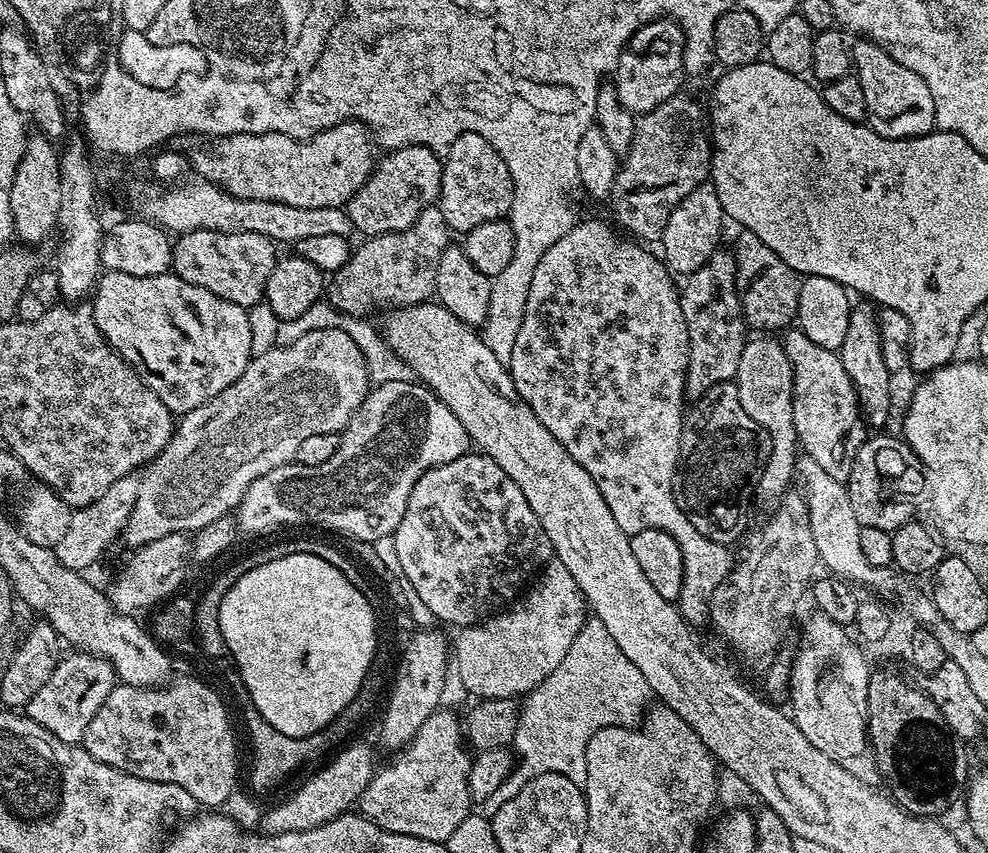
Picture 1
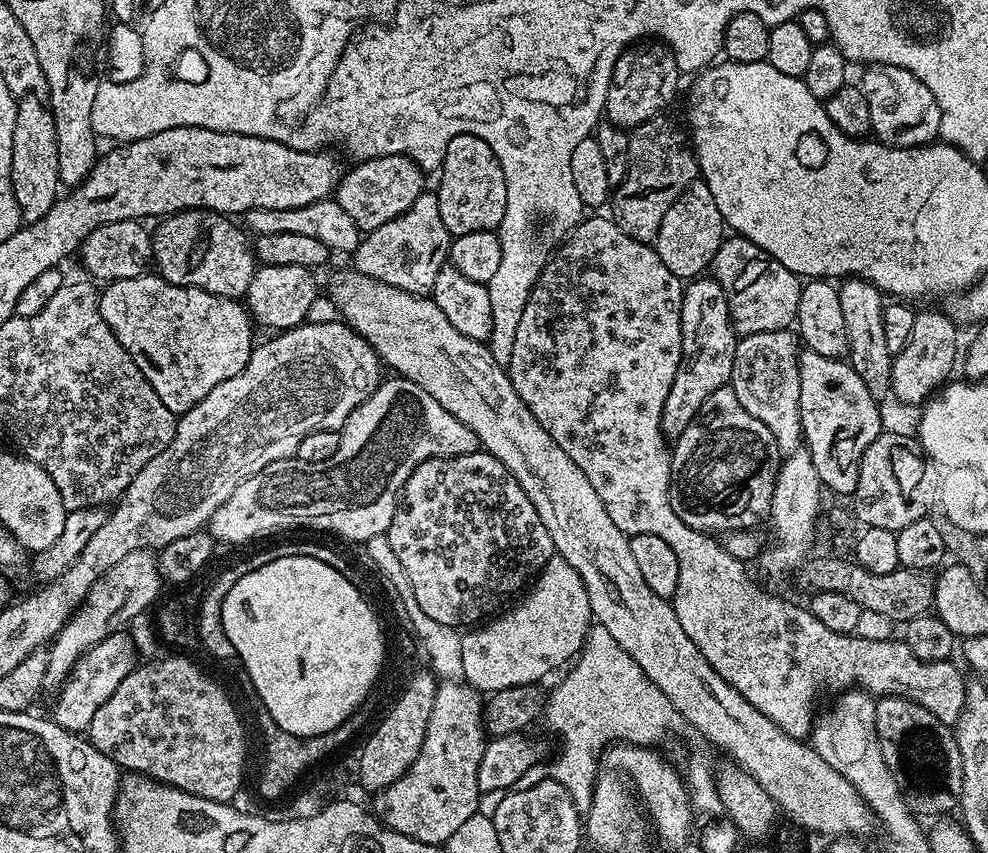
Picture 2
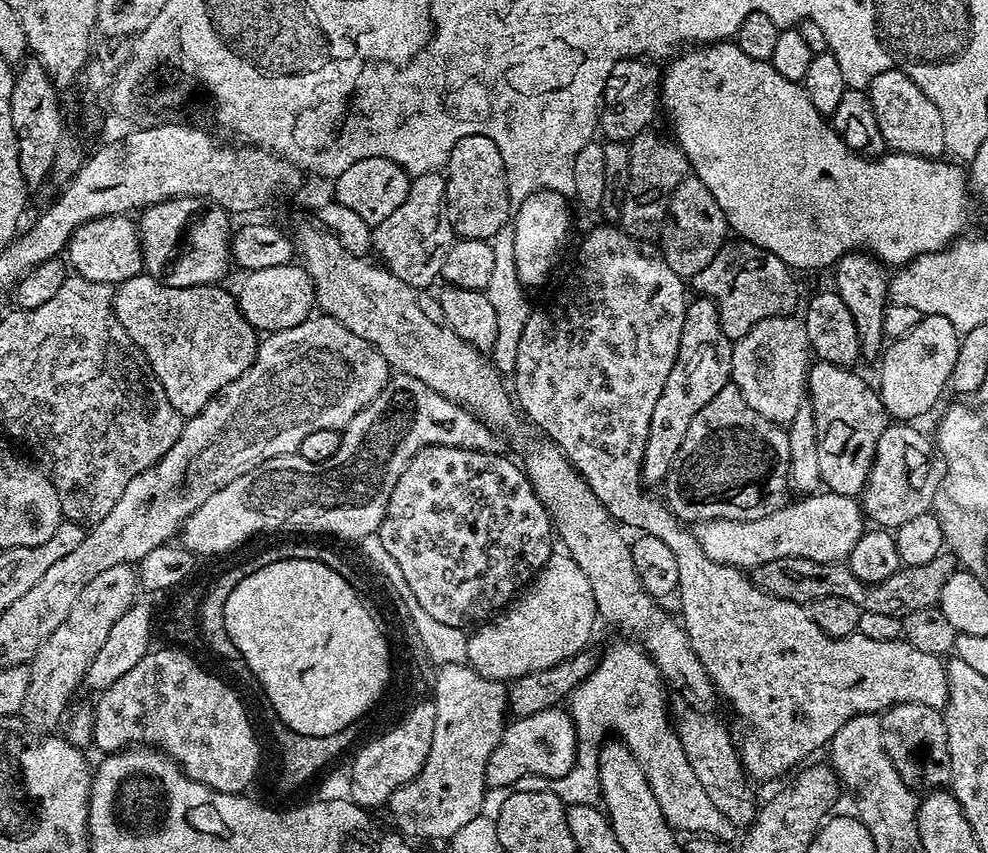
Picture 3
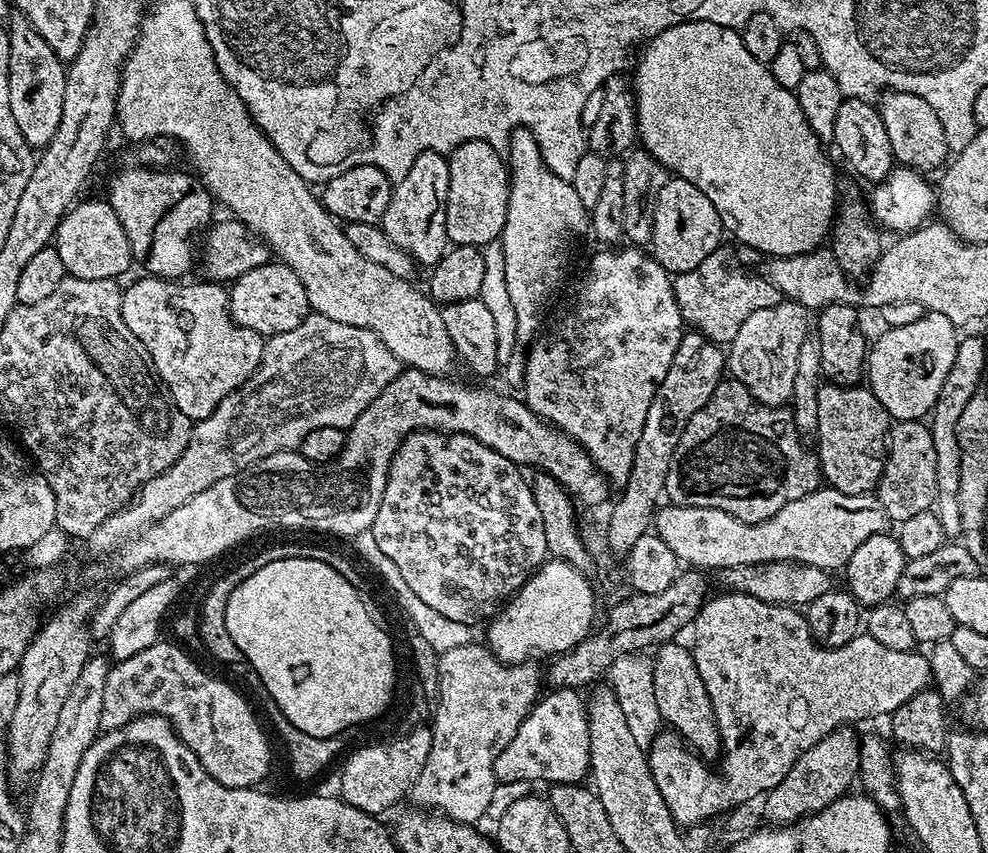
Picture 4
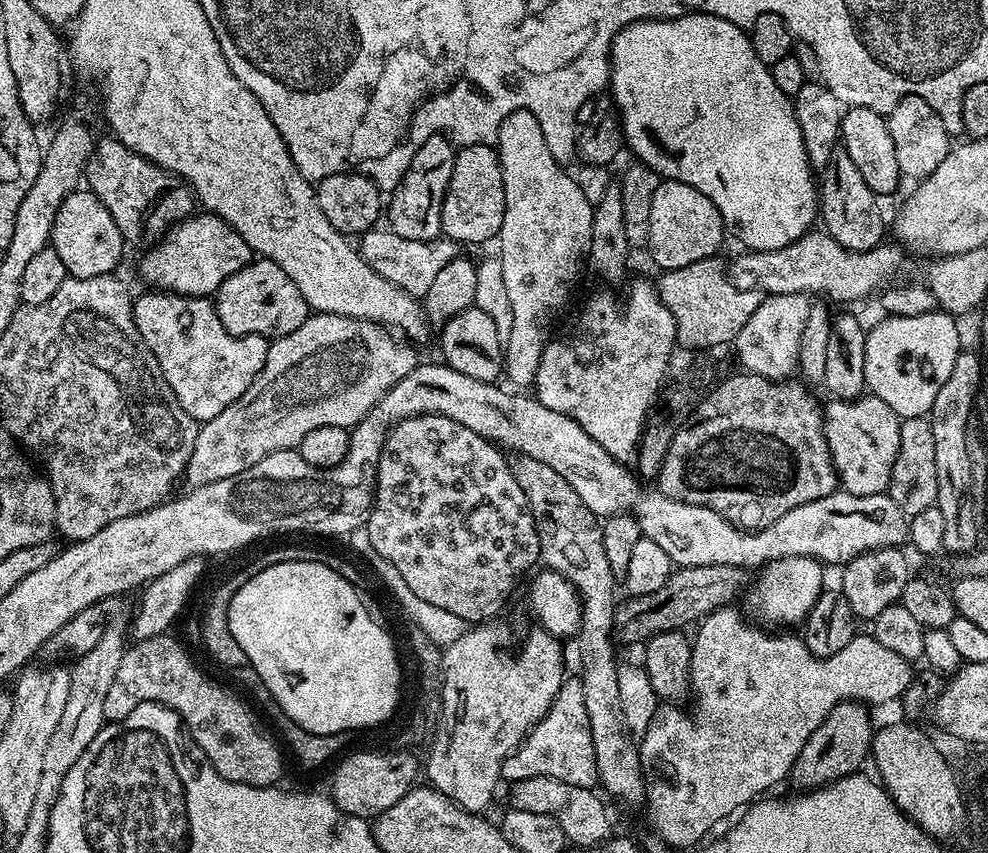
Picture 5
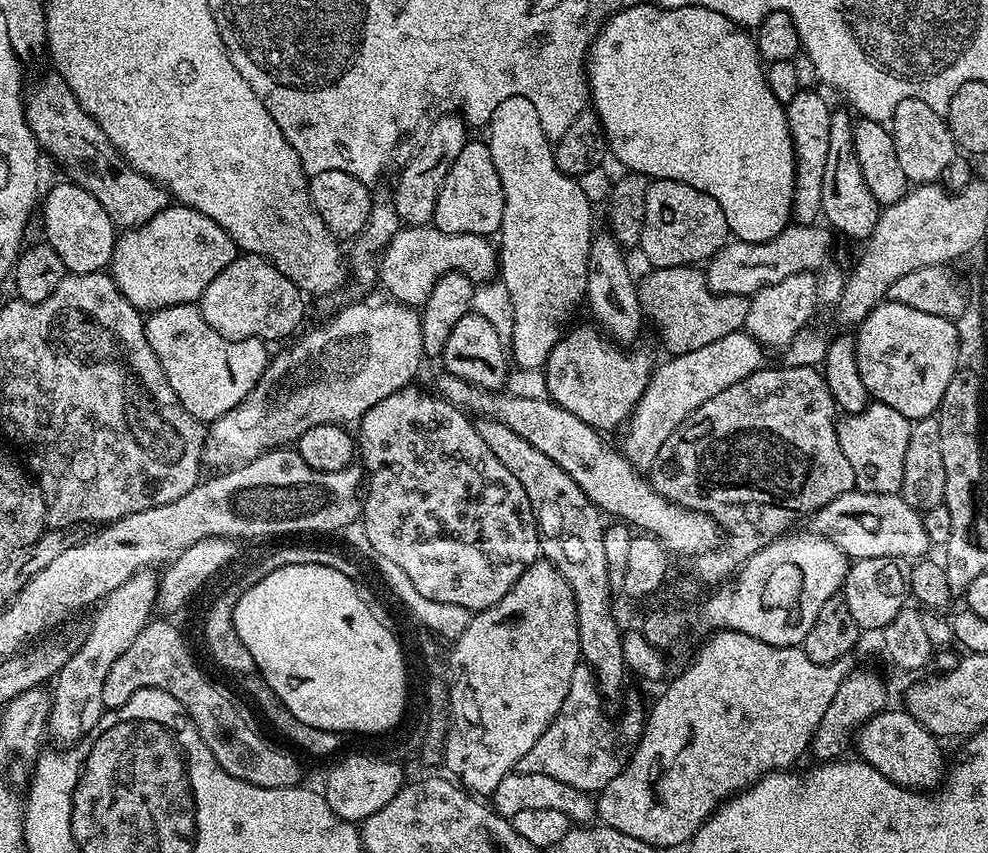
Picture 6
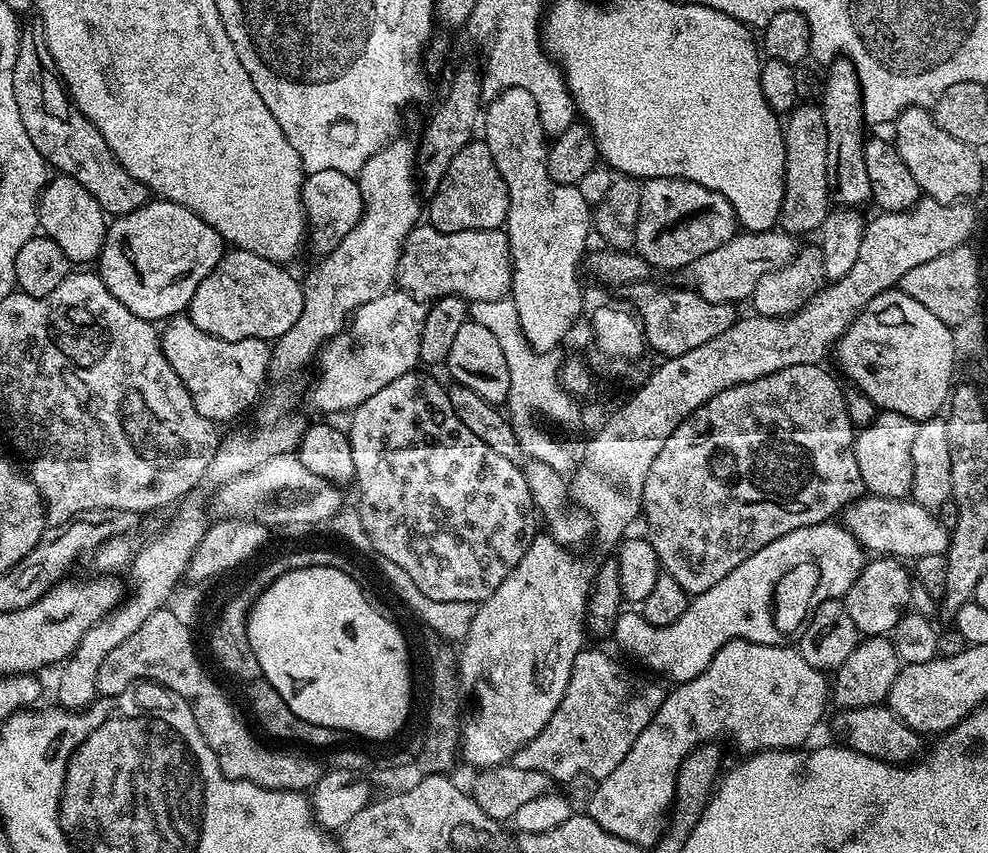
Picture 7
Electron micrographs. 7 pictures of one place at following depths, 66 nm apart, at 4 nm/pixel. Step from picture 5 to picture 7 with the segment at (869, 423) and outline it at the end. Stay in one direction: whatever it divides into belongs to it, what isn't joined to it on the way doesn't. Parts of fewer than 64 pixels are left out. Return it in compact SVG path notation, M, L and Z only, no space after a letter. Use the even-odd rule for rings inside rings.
M881 411L866 427L856 432L854 458L858 458L858 474L871 495L895 500L905 499L912 491L914 466L910 450L914 446L917 421L897 412Z

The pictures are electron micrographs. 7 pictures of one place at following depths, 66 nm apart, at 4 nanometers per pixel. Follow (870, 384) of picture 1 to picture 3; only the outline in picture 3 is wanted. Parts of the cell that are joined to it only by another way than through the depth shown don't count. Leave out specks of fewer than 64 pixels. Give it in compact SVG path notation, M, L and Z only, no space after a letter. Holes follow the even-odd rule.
M853 250L846 253L842 259L836 261L835 272L834 291L840 295L842 302L846 302L846 307L854 318L854 326L858 326L861 357L865 361L867 359L872 362L879 361L886 347L882 318L885 308L890 303L888 298L889 273L884 273L887 272L885 265L881 264L875 256L863 250Z

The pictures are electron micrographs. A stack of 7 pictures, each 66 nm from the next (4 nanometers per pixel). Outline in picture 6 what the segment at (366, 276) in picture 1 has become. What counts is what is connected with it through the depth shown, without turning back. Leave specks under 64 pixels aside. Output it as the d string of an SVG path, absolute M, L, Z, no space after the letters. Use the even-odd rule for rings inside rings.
M459 114L438 118L438 122L434 122L434 126L426 130L426 138L420 140L412 157L404 161L399 169L400 181L396 184L396 194L393 194L392 200L396 205L396 212L400 215L401 225L431 225L434 202L438 202L438 190L442 190L442 182L446 182L446 174L450 174L450 166L454 166L454 158L458 158L462 146L466 146L469 139L469 125L464 123L463 116Z

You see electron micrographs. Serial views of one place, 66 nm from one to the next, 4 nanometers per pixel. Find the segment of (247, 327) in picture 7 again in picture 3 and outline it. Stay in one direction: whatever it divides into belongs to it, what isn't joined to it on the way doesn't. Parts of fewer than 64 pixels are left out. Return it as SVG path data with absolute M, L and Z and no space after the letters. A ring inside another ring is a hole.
M299 263L283 264L282 266L270 266L266 270L254 270L243 277L244 285L238 291L238 303L246 322L256 329L260 334L271 334L290 330L302 322L306 322L308 317L313 315L316 308L316 288L312 285L312 279L306 269Z

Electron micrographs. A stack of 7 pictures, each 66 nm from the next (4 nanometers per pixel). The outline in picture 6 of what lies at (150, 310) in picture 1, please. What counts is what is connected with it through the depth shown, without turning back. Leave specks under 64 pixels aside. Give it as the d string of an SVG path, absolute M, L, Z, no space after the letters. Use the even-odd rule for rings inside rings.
M195 303L155 309L145 319L144 333L150 342L150 350L154 350L174 394L178 394L178 402L182 402L187 412L201 422L217 420L222 418L222 414L234 410L234 406L243 402L246 394L250 394L250 390L254 390L254 386L260 383L262 374L268 369L270 351L268 352L269 345L265 341L254 338L245 340L222 338L218 330L214 330L204 321Z

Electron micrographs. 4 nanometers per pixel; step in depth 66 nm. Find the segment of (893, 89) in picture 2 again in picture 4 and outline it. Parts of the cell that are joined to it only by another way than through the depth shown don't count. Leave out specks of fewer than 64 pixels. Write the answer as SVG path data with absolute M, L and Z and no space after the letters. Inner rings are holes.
M890 90L881 97L878 107L880 116L886 124L886 134L889 135L891 149L894 150L899 165L919 172L934 169L937 171L945 165L950 154L946 146L945 131L942 129L938 114L924 98L908 91Z

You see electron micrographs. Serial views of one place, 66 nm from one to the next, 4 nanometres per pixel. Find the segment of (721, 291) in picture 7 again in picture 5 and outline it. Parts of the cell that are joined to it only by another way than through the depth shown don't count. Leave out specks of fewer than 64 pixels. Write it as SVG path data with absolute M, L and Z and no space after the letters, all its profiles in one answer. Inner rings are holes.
M810 230L793 244L787 244L778 250L741 251L741 256L733 264L727 265L730 282L734 282L738 290L754 290L769 296L825 292L829 301L837 300L840 304L848 304L851 300L860 300L872 291L875 293L883 289L904 260L905 253L896 242L882 242L869 252L848 252L842 246L838 246L838 242L834 242L829 232L816 231Z

